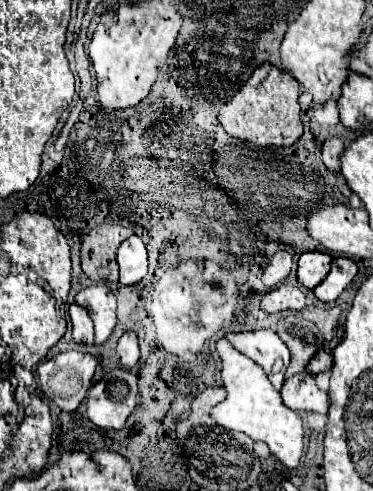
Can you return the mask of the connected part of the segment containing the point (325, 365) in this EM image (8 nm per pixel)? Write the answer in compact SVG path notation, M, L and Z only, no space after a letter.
M320 348L318 354L310 360L306 372L310 372L310 374L320 374L320 372L330 370L330 368L332 368L332 354L330 354L328 348Z

